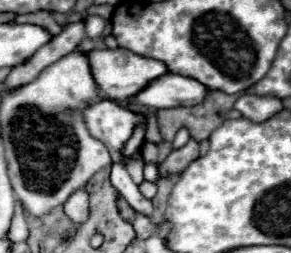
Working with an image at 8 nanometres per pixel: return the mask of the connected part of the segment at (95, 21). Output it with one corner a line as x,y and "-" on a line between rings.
86,16
84,24
86,24
86,34
88,34
90,38
100,36
102,30
104,30
104,22
102,22
100,16

